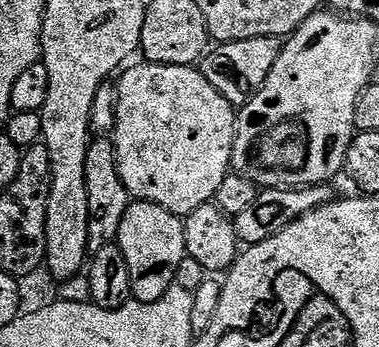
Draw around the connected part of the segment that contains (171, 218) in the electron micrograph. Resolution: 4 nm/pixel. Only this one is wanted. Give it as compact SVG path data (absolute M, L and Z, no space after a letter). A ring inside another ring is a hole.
M134 200L119 223L116 245L127 259L127 271L131 271L132 300L146 305L163 299L163 295L175 283L175 270L187 256L185 251L185 222L171 211L150 201Z

